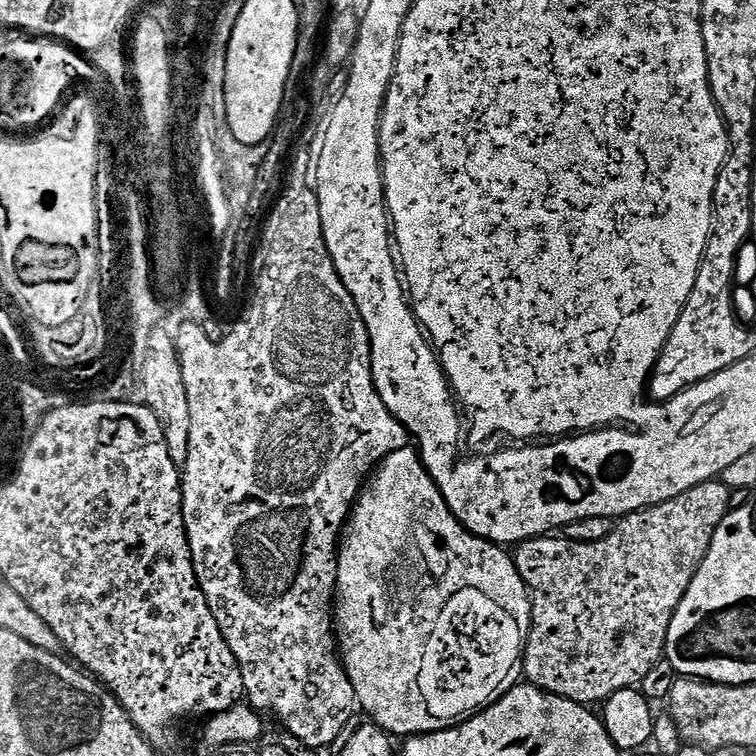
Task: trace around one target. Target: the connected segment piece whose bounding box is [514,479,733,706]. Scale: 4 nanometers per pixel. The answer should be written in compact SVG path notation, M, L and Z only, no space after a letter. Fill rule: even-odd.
M719 479L707 480L704 484L699 484L682 494L678 494L678 498L655 504L653 508L644 508L641 512L629 512L613 527L612 533L598 542L574 542L573 540L557 538L552 534L538 536L535 540L523 541L514 552L516 569L520 571L520 576L524 580L524 585L528 588L528 595L532 602L532 627L528 629L528 639L522 657L523 679L535 688L542 689L543 692L552 692L556 696L573 700L585 706L599 705L608 697L613 696L614 693L621 692L624 688L639 685L639 680L643 676L650 675L652 667L659 660L661 663L664 656L666 634L670 630L674 610L678 610L694 574L700 568L700 563L706 558L716 528L722 522L724 515L730 511L732 497L733 493Z

